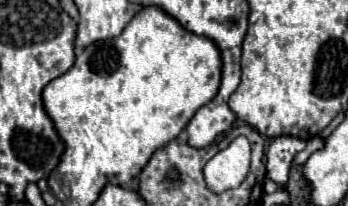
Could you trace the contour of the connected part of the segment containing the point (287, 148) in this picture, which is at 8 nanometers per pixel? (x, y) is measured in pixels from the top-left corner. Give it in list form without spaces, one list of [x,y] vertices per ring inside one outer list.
[[[293,136],[275,138],[267,150],[267,162],[265,162],[267,178],[281,184],[283,174],[289,174],[293,156],[297,152],[301,152],[303,148],[305,148],[305,140],[301,140],[301,138],[293,138]]]

